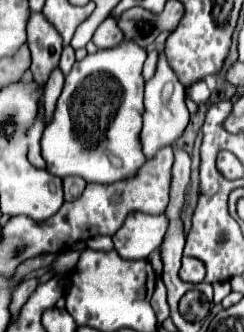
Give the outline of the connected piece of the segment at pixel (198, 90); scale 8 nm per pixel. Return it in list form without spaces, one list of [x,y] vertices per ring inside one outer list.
[[[204,80],[193,84],[188,90],[187,94],[196,102],[197,104],[205,103],[208,101],[211,95],[211,91],[208,88]]]

